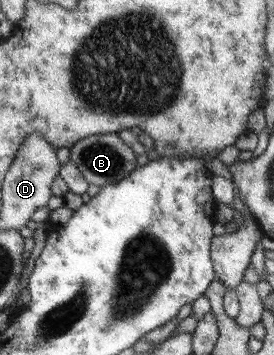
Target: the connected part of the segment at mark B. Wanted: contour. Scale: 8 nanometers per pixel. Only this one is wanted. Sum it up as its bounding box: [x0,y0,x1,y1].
[70,133,138,186]

